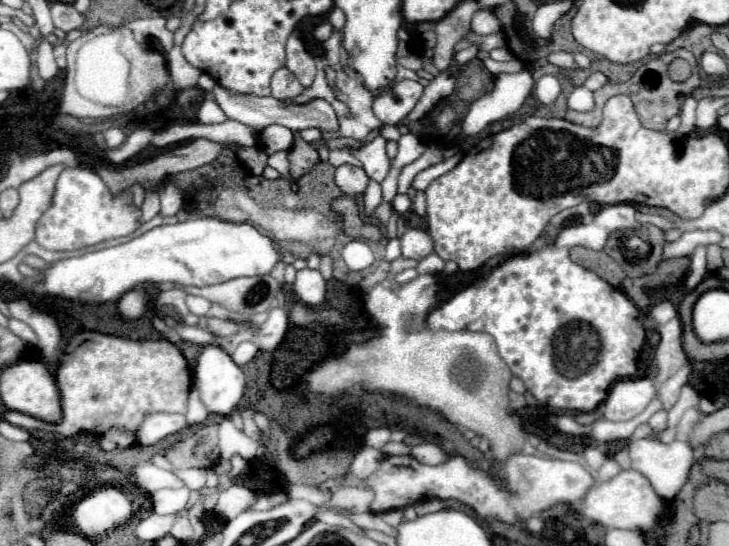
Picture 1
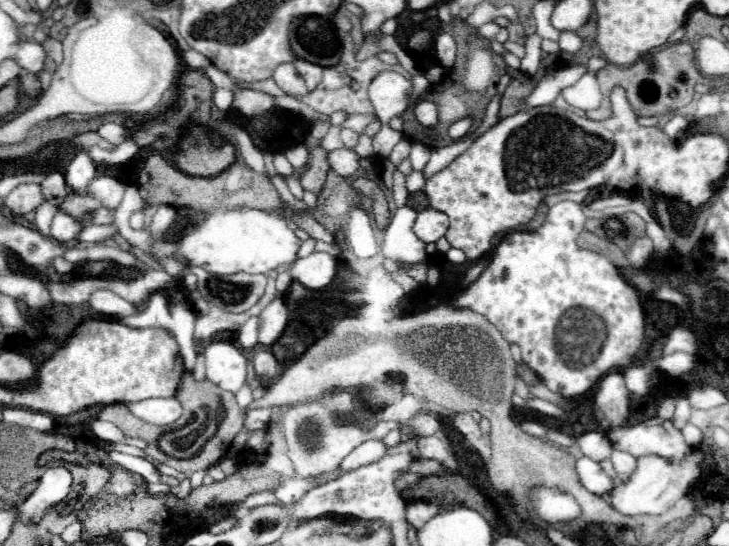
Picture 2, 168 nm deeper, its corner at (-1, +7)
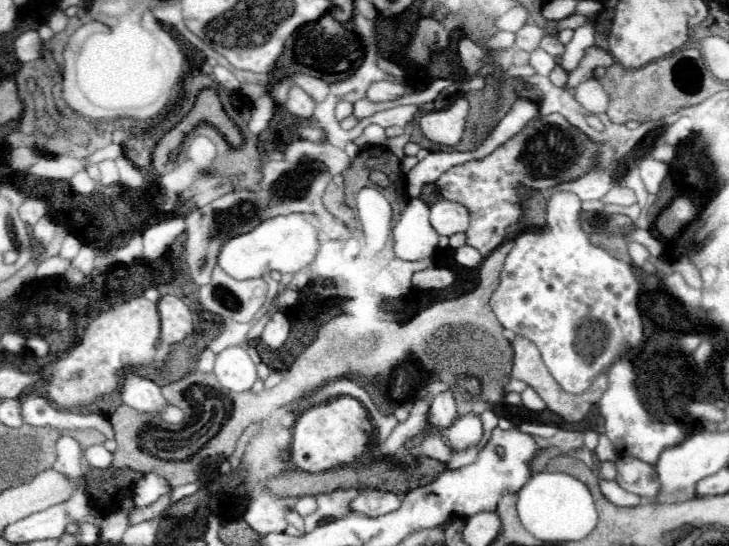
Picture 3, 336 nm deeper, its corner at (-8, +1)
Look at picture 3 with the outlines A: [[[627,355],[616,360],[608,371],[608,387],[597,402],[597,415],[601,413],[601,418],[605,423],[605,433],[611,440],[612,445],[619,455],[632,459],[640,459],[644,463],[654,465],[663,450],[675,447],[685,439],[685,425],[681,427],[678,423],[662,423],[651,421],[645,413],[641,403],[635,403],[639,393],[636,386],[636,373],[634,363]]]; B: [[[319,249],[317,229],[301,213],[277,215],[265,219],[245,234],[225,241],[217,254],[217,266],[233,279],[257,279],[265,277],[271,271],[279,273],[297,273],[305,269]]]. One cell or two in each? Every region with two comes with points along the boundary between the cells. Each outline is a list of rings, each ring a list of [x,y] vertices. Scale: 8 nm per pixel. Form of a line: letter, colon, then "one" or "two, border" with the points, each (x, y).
A: one
B: one

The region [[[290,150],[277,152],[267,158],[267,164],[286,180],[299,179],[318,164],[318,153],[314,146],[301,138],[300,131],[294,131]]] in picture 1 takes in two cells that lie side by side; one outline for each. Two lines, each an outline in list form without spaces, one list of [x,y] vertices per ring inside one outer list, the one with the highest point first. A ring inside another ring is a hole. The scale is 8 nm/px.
[[[294,131],[293,138],[291,149],[286,151],[292,180],[299,179],[319,162],[314,146],[301,138],[300,131]]]
[[[286,151],[277,152],[267,158],[267,164],[279,172],[280,177],[292,180],[289,170],[288,154]]]

